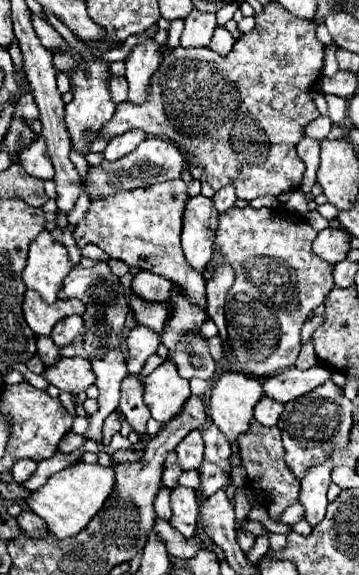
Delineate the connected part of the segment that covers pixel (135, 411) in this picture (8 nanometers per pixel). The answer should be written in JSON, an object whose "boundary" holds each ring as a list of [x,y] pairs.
{"boundary":[[[127,375],[121,383],[121,403],[119,409],[123,417],[131,423],[131,427],[139,433],[145,435],[145,425],[151,419],[149,407],[143,401],[143,383],[139,377]]]}

